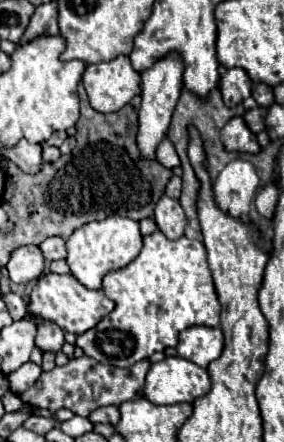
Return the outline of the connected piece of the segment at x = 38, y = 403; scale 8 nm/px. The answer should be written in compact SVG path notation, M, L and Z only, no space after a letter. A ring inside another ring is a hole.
M90 356L72 358L66 366L56 366L50 372L44 372L36 384L32 384L26 392L20 394L20 398L30 404L32 408L46 408L50 412L56 412L60 408L68 408L78 416L90 416L100 406L120 406L128 400L142 398L144 380L150 370L150 360L138 362L132 368L116 368L108 364L100 364ZM144 378L144 380L142 380Z

